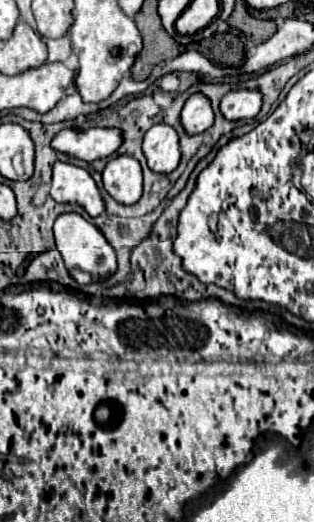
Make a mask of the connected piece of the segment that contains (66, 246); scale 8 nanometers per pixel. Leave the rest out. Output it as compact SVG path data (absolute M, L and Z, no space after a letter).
M64 213L56 219L54 223L54 237L56 237L56 247L64 257L64 263L70 271L70 275L80 283L92 283L98 279L106 279L116 271L116 253L102 235L102 231L86 221L80 213Z

